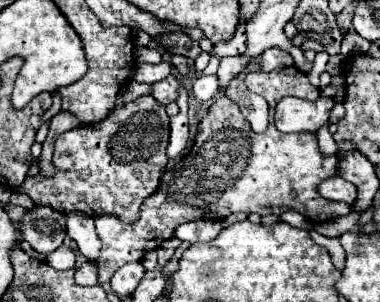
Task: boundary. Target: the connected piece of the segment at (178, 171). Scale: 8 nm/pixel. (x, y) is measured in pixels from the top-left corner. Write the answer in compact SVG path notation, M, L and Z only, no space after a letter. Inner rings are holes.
M293 66L271 72L247 72L245 84L249 92L261 94L269 102L269 128L263 134L255 134L251 124L243 118L239 106L229 96L223 94L217 98L209 114L201 120L189 154L167 164L159 190L143 200L135 222L123 222L117 216L95 218L97 236L101 240L101 252L95 260L99 284L107 284L113 272L123 264L139 262L145 252L159 248L151 246L153 240L173 238L175 226L183 222L213 218L223 220L233 212L281 216L291 208L311 222L327 222L351 212L349 204L325 200L317 190L321 180L339 172L339 156L323 156L315 134L281 134L273 122L275 106L283 96L317 98L319 90L311 86L307 76Z

